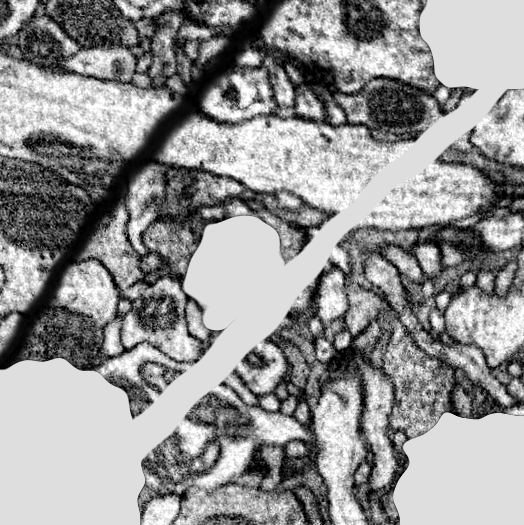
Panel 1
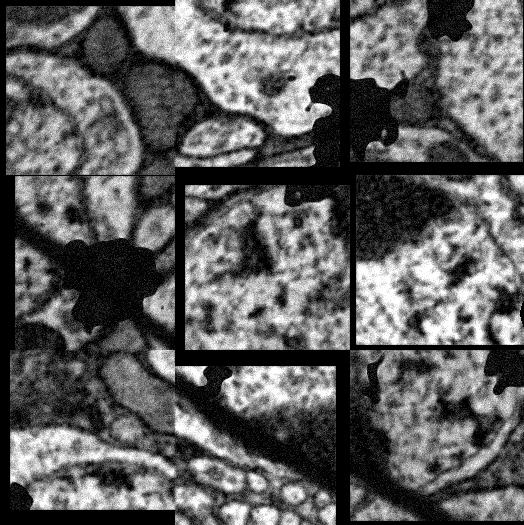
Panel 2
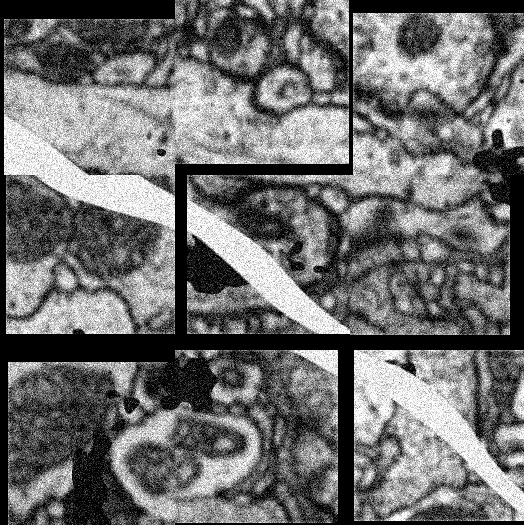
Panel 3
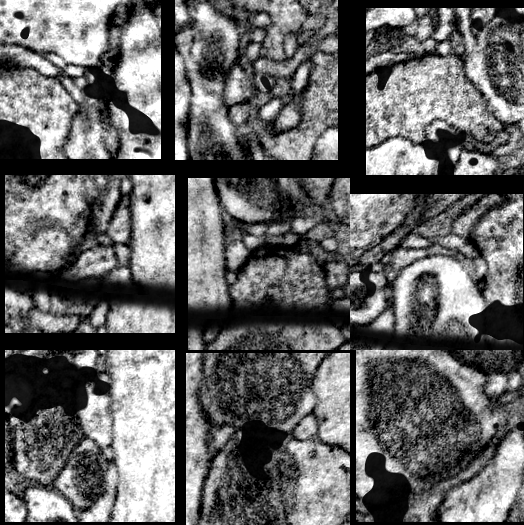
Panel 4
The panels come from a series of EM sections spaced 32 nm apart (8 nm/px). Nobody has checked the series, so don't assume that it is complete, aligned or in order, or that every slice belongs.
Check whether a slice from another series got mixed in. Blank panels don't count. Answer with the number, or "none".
2

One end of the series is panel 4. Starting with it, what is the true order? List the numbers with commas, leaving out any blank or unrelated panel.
4, 3, 1

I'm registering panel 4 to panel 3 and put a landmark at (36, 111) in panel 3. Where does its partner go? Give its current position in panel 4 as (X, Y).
(151, 507)

